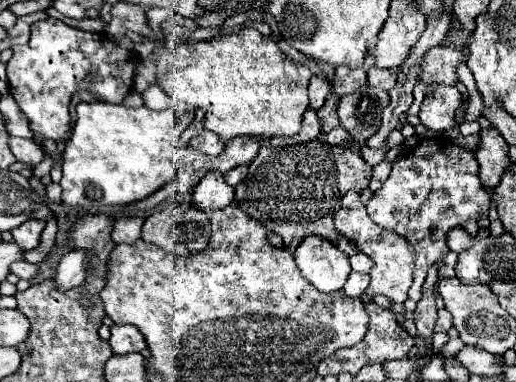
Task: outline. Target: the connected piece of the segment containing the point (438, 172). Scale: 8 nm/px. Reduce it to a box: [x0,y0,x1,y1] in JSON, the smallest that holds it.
[367,138,491,302]

